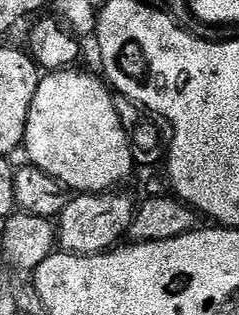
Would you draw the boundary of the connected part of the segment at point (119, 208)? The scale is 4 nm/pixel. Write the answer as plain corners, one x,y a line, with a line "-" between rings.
125,190
86,192
69,199
67,206
55,220
60,247
64,251
74,252
76,256
93,256
120,245
126,239
135,215
135,200
133,204
132,198
121,191

